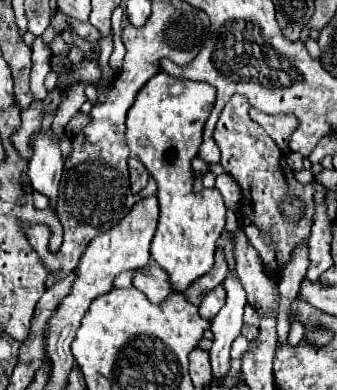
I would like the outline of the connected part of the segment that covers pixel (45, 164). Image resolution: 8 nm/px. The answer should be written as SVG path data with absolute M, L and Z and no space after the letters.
M51 130L45 134L35 136L35 152L29 162L29 180L35 192L41 192L49 198L49 208L55 210L55 200L57 200L57 188L63 172L63 160L61 160L61 150L59 142L51 136Z

